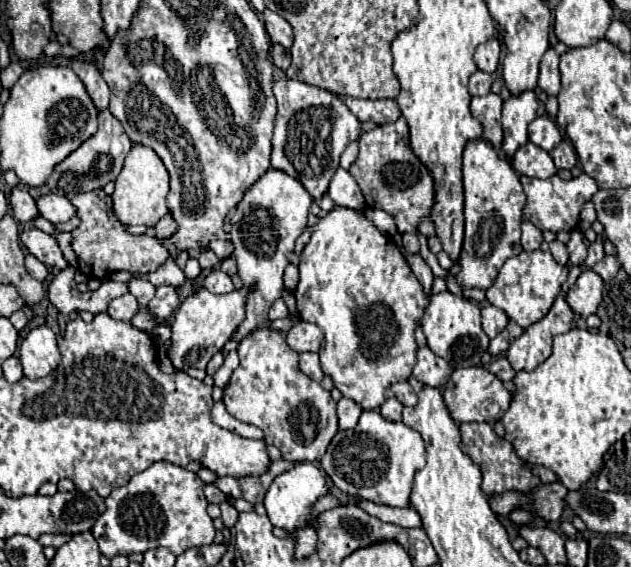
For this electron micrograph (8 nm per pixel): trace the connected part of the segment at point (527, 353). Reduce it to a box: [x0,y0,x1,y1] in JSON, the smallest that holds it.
[507,285,573,371]

